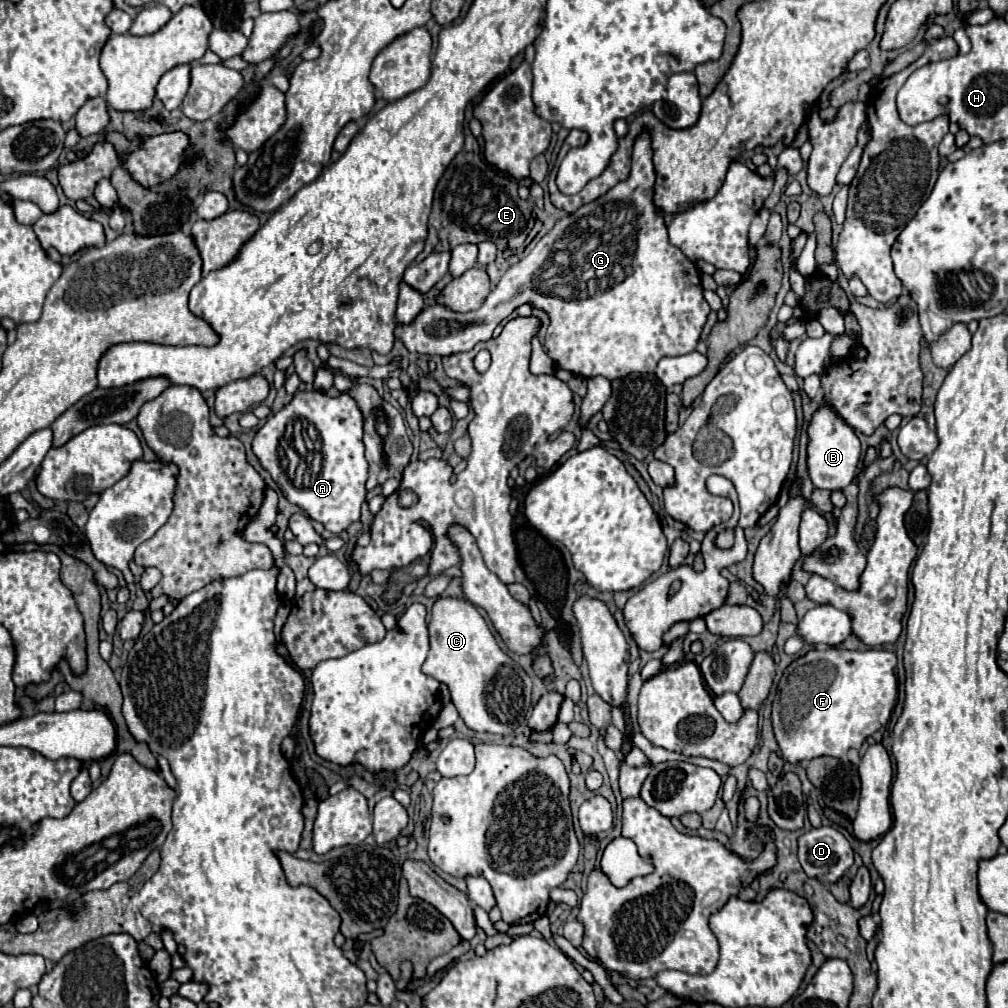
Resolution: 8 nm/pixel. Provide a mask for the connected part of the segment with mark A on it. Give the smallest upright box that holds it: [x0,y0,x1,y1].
[253,391,369,533]

